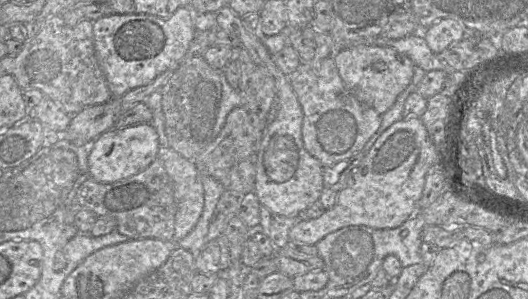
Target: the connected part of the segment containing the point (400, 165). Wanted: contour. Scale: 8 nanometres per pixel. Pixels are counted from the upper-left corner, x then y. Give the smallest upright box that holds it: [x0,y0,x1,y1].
[289,119,436,245]

